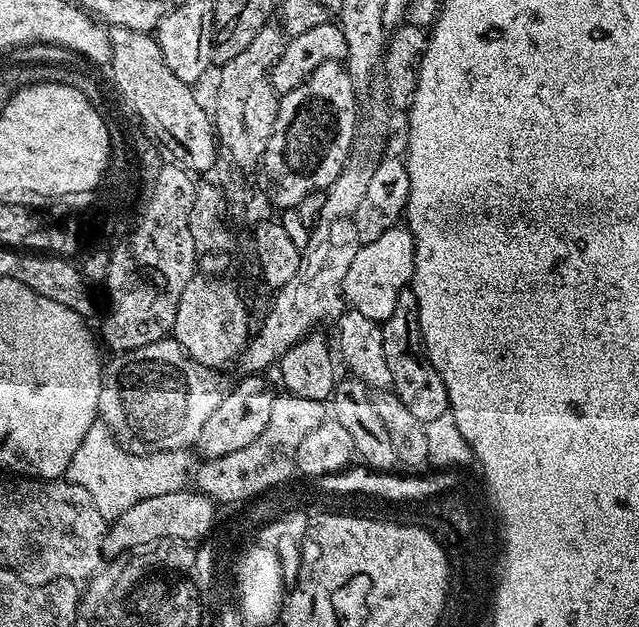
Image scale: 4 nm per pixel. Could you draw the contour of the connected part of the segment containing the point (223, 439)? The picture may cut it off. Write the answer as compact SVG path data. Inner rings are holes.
M242 376L234 387L227 389L223 393L220 404L216 404L212 416L204 423L204 428L200 428L200 436L196 443L196 450L199 450L206 460L232 456L232 452L240 452L240 448L248 448L252 440L268 428L268 420L272 420L272 404L276 397L276 390L270 387L270 382L266 376Z

